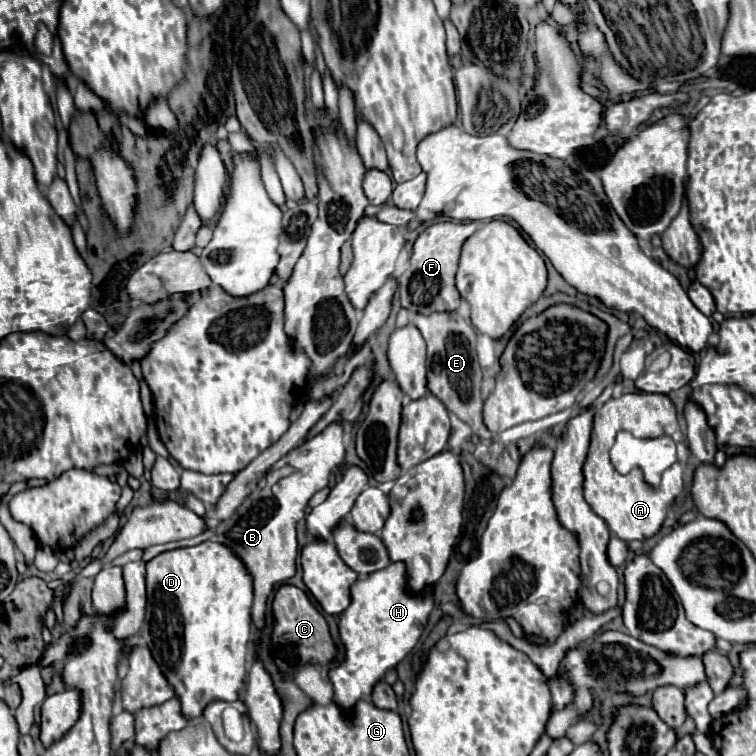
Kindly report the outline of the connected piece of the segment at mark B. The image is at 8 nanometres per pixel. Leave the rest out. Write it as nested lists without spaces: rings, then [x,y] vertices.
[[[343,422],[329,424],[323,432],[317,436],[305,440],[299,444],[291,454],[291,466],[295,466],[299,472],[289,474],[281,480],[277,480],[271,486],[271,494],[275,500],[267,500],[265,480],[259,482],[259,486],[247,496],[247,500],[235,510],[235,514],[221,524],[215,540],[229,546],[249,568],[253,576],[253,588],[255,588],[255,602],[253,602],[253,622],[255,628],[263,628],[265,624],[265,604],[267,598],[275,592],[275,588],[283,582],[287,582],[295,574],[295,556],[297,556],[297,536],[295,526],[305,516],[307,502],[315,492],[327,486],[331,472],[343,462],[345,458],[345,446],[343,446]]]

